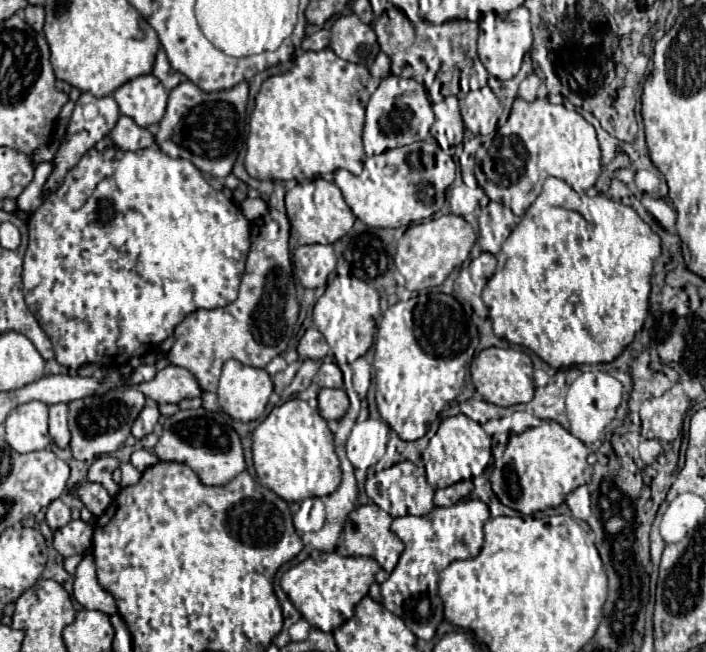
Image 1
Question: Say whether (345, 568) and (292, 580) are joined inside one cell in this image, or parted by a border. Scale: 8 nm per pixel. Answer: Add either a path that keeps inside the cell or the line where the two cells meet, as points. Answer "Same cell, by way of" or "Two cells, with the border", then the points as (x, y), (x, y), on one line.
Same cell, by way of (307, 567)

